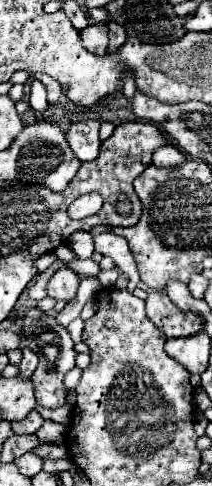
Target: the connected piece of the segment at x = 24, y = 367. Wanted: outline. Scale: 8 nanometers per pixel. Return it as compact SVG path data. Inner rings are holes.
M26 348L26 350L24 350L24 358L22 358L22 362L20 362L20 376L22 376L24 380L30 380L30 376L32 376L34 370L36 370L36 366L38 366L38 356L36 356L30 348Z

